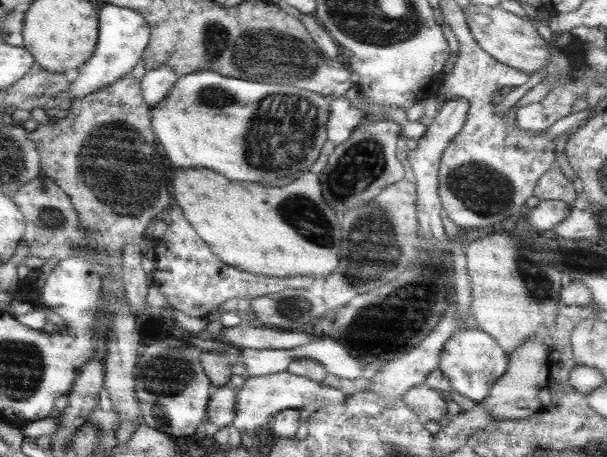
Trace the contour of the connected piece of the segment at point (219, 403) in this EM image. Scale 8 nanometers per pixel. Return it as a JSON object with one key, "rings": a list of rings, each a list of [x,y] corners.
{"rings":[[[236,381],[218,387],[209,397],[205,407],[205,419],[216,428],[229,426],[233,420],[233,407],[235,402]]]}

